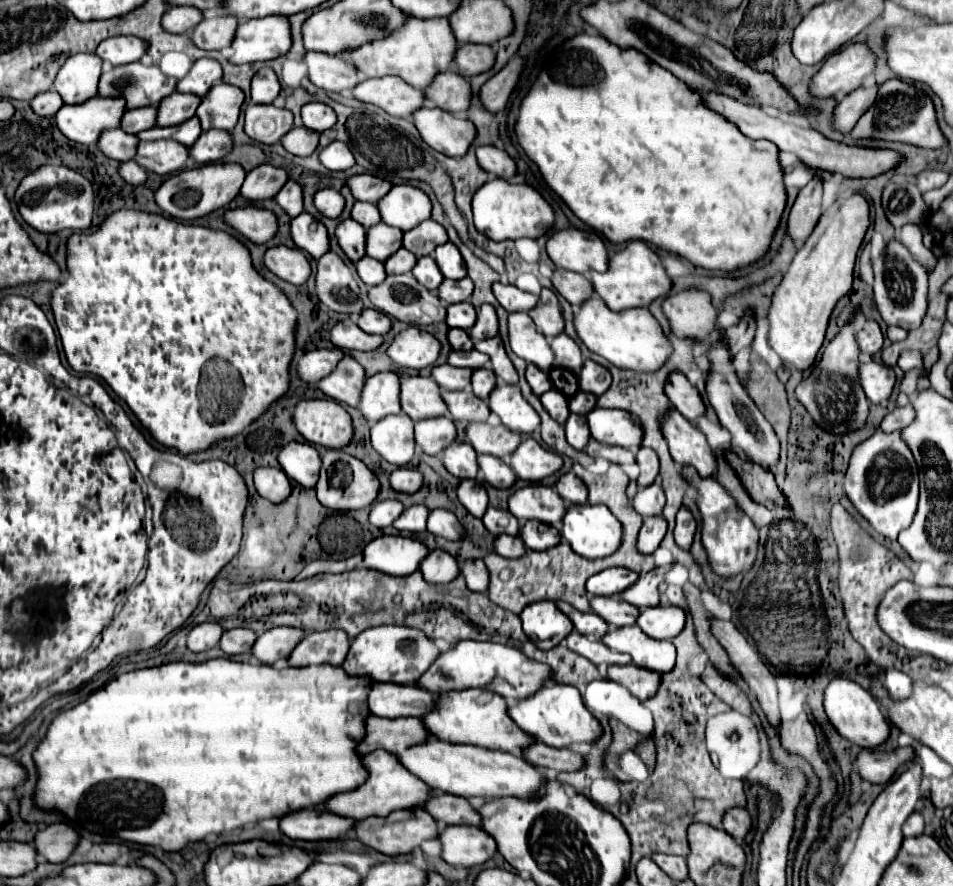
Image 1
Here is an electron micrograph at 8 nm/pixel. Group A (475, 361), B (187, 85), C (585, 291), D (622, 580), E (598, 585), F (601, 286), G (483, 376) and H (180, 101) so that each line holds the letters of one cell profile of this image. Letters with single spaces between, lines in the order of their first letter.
A
B
C
D E
F
G
H

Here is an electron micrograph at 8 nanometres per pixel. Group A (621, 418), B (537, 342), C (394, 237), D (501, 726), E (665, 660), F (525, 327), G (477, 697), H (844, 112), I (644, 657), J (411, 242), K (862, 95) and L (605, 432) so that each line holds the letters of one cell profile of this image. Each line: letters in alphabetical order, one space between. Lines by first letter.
A L
B F
C
D G
E I
H K
J

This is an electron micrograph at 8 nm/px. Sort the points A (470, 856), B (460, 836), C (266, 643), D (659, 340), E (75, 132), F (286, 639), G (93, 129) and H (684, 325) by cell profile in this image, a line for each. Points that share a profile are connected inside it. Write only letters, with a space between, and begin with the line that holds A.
A B
C F
D
E G
H

